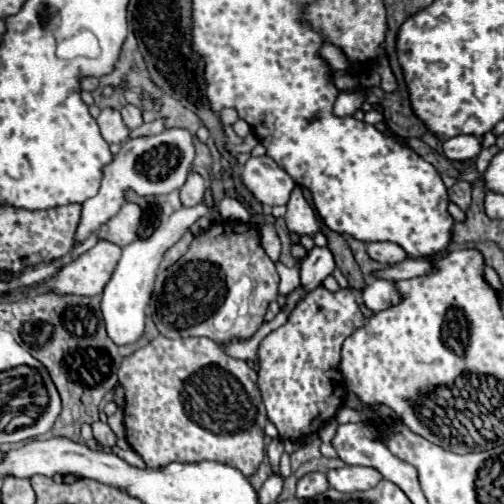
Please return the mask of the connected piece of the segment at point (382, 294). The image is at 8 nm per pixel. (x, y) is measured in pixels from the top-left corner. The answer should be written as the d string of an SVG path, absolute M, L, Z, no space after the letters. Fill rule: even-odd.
M374 279L374 283L368 283L364 287L362 299L364 299L364 305L376 313L376 311L384 311L384 309L400 303L402 301L402 295L396 289L396 283L394 281Z

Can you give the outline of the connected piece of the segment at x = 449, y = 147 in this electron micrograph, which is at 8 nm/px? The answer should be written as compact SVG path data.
M458 135L444 141L444 155L452 161L476 159L482 151L482 139L476 135Z

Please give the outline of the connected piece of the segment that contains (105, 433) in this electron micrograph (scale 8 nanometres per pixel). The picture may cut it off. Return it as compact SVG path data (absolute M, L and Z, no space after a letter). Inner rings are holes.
M102 421L92 423L92 433L94 433L94 439L96 439L96 441L100 441L102 445L112 447L112 445L116 443L116 435L114 435L114 433L112 433L112 429L110 429L106 423L102 423Z

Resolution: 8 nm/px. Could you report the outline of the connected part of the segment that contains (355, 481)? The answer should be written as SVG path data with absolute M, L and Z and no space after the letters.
M342 467L342 469L330 469L326 473L326 479L330 487L336 491L364 491L368 487L374 487L382 475L378 471L372 471L372 467Z

